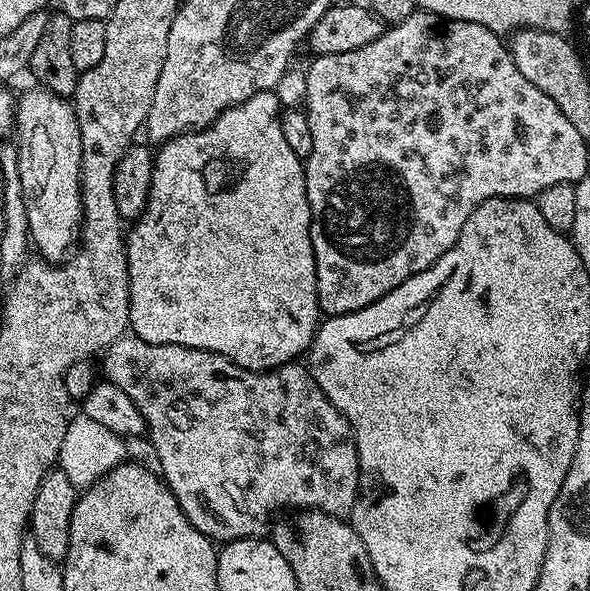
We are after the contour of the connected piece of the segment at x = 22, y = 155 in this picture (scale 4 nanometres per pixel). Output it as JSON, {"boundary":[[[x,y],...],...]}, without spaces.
{"boundary":[[[35,89],[16,100],[16,134],[18,177],[22,177],[22,197],[26,201],[26,221],[33,248],[40,250],[44,261],[63,261],[73,254],[80,243],[80,228],[84,222],[84,206],[80,196],[80,166],[82,165],[82,133],[78,129],[76,108],[65,96],[47,89]]]}

